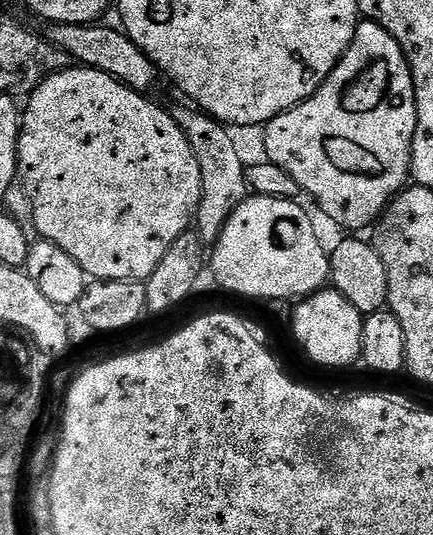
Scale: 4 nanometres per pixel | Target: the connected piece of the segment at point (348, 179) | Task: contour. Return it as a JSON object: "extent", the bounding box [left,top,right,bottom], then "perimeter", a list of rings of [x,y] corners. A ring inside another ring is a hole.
{"extent":[262,19,416,229],"perimeter":[[[364,19],[357,26],[355,37],[351,45],[347,48],[346,54],[339,59],[339,64],[333,70],[333,74],[329,74],[327,81],[308,100],[301,102],[295,108],[290,108],[287,112],[283,112],[277,118],[273,118],[262,129],[263,148],[267,151],[266,159],[270,163],[281,166],[281,170],[285,170],[285,174],[289,174],[293,178],[296,189],[303,191],[304,188],[319,203],[320,210],[333,223],[340,224],[343,228],[368,227],[367,229],[370,229],[378,221],[379,217],[386,212],[388,204],[403,191],[405,185],[408,183],[411,175],[411,143],[413,142],[413,134],[415,133],[416,126],[415,87],[413,86],[413,78],[411,77],[411,67],[407,65],[405,54],[401,50],[398,42],[381,25],[374,24],[372,20]]]}

